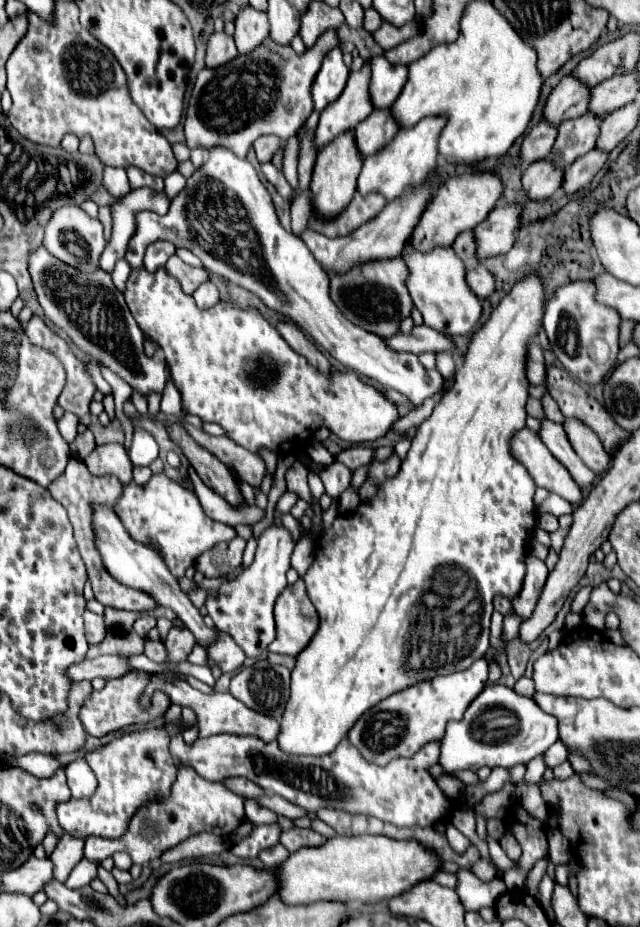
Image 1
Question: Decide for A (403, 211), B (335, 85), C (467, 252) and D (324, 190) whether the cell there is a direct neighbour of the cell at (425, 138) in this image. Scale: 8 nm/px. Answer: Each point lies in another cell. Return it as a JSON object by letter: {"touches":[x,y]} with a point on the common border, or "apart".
{"A":{"touches":[409,187]},"B":"apart","C":"apart","D":{"touches":[359,173]}}

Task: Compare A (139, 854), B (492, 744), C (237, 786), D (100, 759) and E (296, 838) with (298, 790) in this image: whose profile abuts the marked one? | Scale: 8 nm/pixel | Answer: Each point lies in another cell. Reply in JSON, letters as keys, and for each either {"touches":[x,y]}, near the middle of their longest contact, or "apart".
{"A":{"touches":[199,774]},"B":{"touches":[439,751]},"C":{"touches":[248,779]},"D":{"touches":[169,749]},"E":"apart"}

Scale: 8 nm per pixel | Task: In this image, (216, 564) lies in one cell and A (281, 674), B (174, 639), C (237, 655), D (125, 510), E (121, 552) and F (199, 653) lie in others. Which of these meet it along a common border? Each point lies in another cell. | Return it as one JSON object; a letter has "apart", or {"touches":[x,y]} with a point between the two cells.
{"A":"apart","B":"apart","C":"apart","D":{"touches":[212,547]},"E":"apart","F":"apart"}

